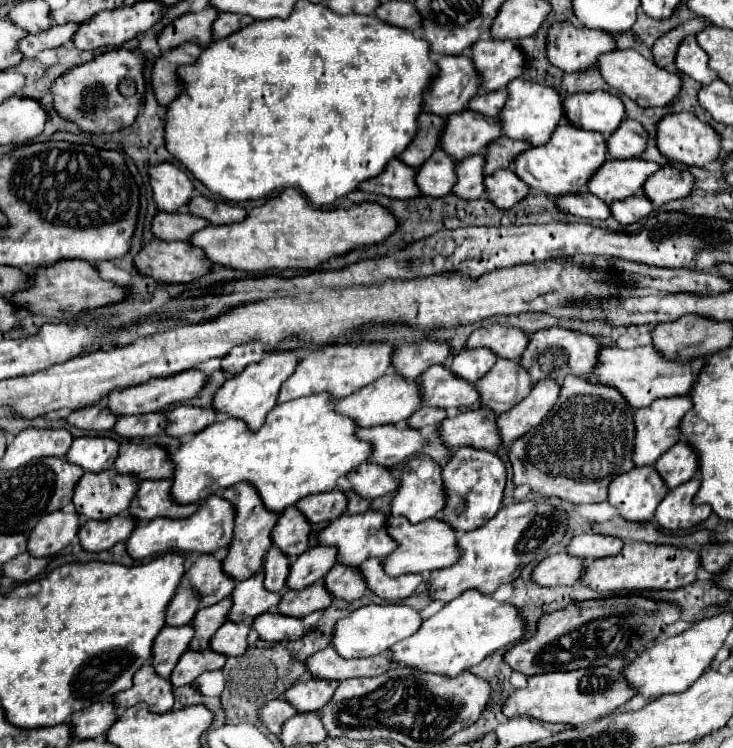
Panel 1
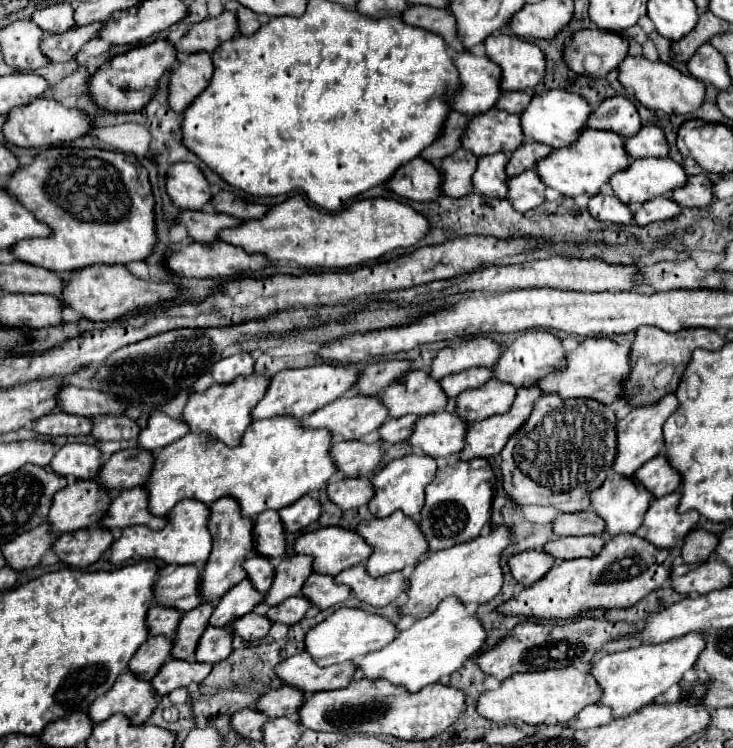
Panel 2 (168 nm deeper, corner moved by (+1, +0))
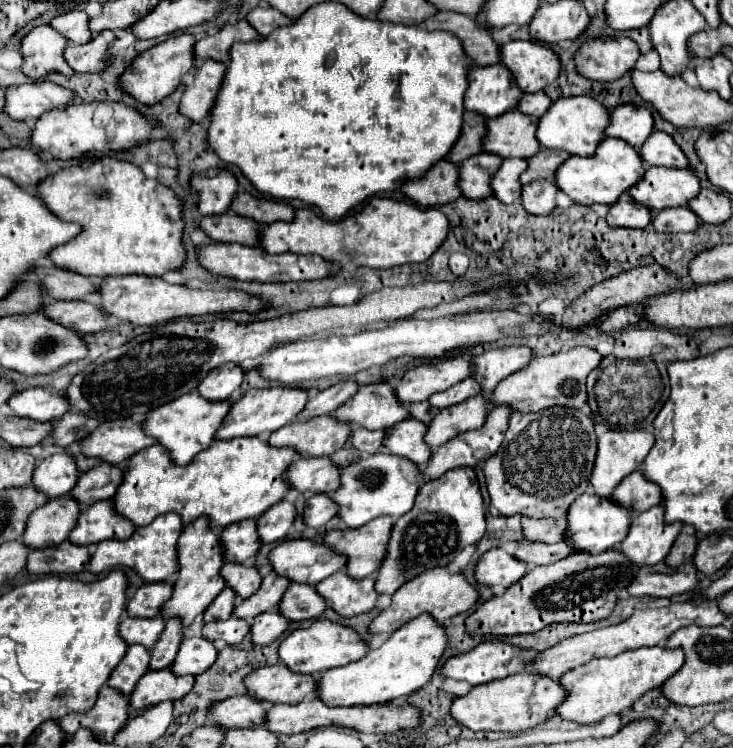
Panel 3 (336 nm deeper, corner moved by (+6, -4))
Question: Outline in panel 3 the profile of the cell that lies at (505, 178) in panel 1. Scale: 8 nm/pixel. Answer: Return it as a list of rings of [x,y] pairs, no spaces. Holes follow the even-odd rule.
[[[532,181],[522,189],[522,205],[532,215],[550,215],[556,207],[556,193],[558,185],[554,181]]]

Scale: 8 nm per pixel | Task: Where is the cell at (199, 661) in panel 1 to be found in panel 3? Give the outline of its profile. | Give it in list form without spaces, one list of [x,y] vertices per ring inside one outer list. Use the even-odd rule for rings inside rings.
[[[170,669],[146,671],[128,701],[132,709],[140,711],[142,707],[150,707],[166,699],[176,701],[178,697],[184,697],[192,689],[192,685],[194,685],[192,675],[176,677]]]

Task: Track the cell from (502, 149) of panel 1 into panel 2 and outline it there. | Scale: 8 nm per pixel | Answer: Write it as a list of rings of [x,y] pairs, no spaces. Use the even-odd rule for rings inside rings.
[[[525,141],[525,143],[521,143],[521,147],[517,147],[517,149],[511,153],[509,163],[507,163],[507,167],[505,167],[505,173],[507,173],[509,177],[513,177],[513,175],[519,175],[519,173],[523,173],[523,171],[527,171],[527,169],[535,169],[535,163],[537,163],[541,157],[549,155],[549,151],[551,151],[551,147],[539,145],[539,143],[535,143],[535,141]]]

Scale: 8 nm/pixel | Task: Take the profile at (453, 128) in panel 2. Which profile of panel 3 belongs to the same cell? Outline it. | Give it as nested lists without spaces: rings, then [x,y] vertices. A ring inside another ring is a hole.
[[[466,111],[464,113],[464,131],[462,137],[456,141],[454,149],[450,151],[450,155],[446,159],[450,159],[452,163],[460,165],[462,161],[466,161],[472,155],[482,153],[482,141],[486,137],[486,117],[474,111]]]

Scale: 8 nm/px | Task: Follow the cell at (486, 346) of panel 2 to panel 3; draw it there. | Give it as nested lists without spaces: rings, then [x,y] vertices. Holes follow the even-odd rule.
[[[452,357],[440,365],[422,365],[406,371],[400,381],[394,383],[394,391],[400,403],[416,403],[428,399],[432,393],[444,391],[458,381],[470,377],[470,357]]]

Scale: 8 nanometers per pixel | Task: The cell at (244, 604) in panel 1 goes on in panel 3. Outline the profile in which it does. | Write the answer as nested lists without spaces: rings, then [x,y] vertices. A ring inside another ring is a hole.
[[[228,587],[222,589],[218,593],[218,597],[204,611],[204,621],[210,623],[210,621],[218,621],[218,619],[228,619],[234,609],[234,599],[236,599],[236,595]]]

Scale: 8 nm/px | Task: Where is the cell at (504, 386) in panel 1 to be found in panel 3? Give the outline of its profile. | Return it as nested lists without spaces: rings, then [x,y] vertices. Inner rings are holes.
[[[484,395],[470,397],[470,401],[462,401],[462,405],[438,411],[434,419],[428,423],[426,445],[440,447],[464,431],[480,429],[488,411],[490,401],[486,401]]]

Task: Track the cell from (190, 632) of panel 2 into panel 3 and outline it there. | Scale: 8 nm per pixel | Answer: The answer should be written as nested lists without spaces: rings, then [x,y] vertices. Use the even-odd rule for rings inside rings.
[[[168,619],[166,621],[166,627],[164,627],[162,635],[158,637],[154,649],[150,651],[152,659],[150,659],[148,669],[160,671],[160,669],[168,669],[170,667],[170,663],[174,661],[174,657],[178,653],[180,643],[182,643],[182,631],[184,631],[184,627],[176,619]]]

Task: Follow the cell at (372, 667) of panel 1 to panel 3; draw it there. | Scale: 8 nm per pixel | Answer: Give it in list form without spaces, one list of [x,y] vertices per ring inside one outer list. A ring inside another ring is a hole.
[[[282,663],[258,667],[244,677],[248,695],[262,703],[300,703],[314,697],[314,677],[290,673]]]

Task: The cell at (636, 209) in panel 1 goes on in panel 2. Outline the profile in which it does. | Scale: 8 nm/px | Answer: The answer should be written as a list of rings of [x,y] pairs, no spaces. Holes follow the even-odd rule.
[[[655,197],[653,201],[647,201],[639,207],[635,207],[633,221],[637,225],[647,225],[647,223],[653,223],[653,221],[677,217],[679,213],[681,213],[681,207],[675,201],[671,201],[667,197]]]

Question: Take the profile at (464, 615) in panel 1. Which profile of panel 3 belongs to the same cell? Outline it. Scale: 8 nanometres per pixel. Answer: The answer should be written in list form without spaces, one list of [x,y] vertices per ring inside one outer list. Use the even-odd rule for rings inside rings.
[[[420,615],[394,631],[378,649],[370,649],[362,659],[322,673],[322,677],[318,679],[318,699],[330,707],[370,707],[388,703],[398,697],[408,697],[430,681],[434,669],[438,667],[438,661],[442,659],[444,649],[444,627],[432,617]]]

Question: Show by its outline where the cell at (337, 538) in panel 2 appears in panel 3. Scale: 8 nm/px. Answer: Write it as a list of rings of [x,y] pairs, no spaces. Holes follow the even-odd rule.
[[[308,539],[278,543],[268,553],[268,559],[278,575],[304,585],[316,585],[346,567],[346,561],[342,561],[342,557],[338,557],[332,549]]]

